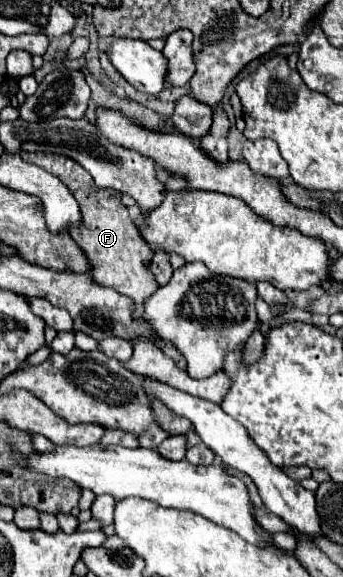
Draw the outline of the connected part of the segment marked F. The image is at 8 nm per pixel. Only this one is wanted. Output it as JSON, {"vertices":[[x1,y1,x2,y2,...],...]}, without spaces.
{"vertices":[[22,152,20,154,24,162,36,164,50,174,58,176,68,190,74,194,78,204,82,206,82,218,86,218,86,230,74,230,70,234,74,242,80,246,80,250,86,254,90,262,90,278,98,286,110,286,118,290,120,294,128,296,134,302,134,318,140,320,144,314,144,302,160,288,156,282,150,264,152,264,152,250,142,242,142,236,138,234,138,228,128,216,128,208,120,200,120,192,112,188,98,188,90,174,82,170,74,160,60,156,60,154,44,154,44,152]]}

